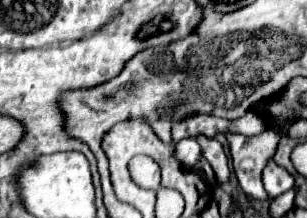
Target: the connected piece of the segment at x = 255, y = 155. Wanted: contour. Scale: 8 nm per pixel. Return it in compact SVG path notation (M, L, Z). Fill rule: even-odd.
M265 130L259 136L241 136L241 134L227 134L231 158L233 158L233 170L237 174L237 180L243 188L243 192L263 201L268 194L261 182L261 170L269 158L275 154L277 136L273 130Z

